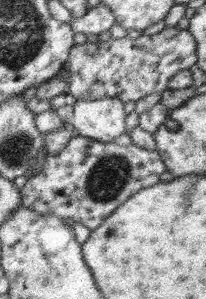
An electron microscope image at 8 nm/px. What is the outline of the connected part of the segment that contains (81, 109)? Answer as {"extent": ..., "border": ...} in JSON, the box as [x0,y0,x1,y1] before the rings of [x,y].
{"extent":[69,98,126,142],"border":[[[102,98],[95,100],[76,100],[72,107],[73,117],[69,121],[78,136],[89,137],[99,142],[111,142],[126,131],[126,111],[124,103],[118,98]]]}

